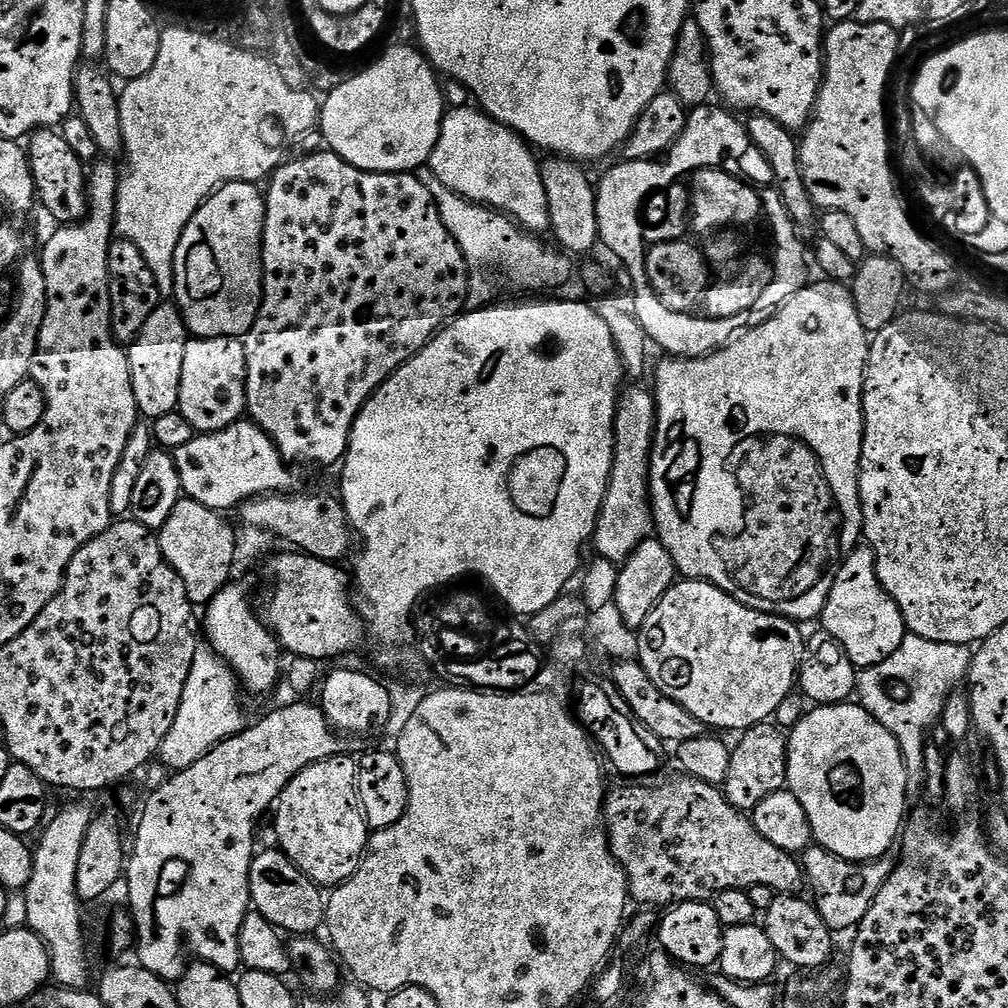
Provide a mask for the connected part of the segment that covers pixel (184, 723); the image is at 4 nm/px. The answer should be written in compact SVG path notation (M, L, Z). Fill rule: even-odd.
M197 643L190 678L186 678L186 690L182 690L182 702L178 706L174 726L170 726L170 734L166 734L158 753L164 766L170 770L194 766L194 762L210 754L214 746L244 731L246 719L240 705L240 692L242 685L229 664L213 650L211 644Z

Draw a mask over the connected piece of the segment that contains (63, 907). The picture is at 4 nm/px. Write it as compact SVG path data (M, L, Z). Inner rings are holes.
M68 804L54 816L39 833L40 845L35 845L32 854L32 878L22 892L26 898L27 927L38 934L48 948L52 963L51 979L59 987L84 990L89 987L92 968L88 965L88 948L84 945L84 924L80 921L82 903L76 892L75 879L83 840L94 812L84 804Z

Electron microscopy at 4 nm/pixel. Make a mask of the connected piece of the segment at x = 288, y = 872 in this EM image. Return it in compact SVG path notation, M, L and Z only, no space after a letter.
M279 850L273 852L257 851L252 857L250 866L251 907L261 912L281 933L293 937L306 936L315 933L315 928L325 923L326 896L316 883L294 862Z

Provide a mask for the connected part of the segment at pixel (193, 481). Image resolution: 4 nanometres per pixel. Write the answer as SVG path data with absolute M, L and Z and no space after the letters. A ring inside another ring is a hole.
M241 418L217 432L193 435L186 446L175 449L178 478L183 495L215 512L239 509L244 501L258 496L293 491L292 472L276 443L251 419Z

